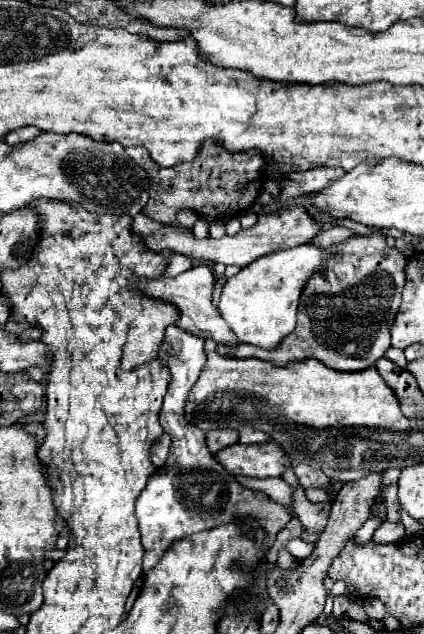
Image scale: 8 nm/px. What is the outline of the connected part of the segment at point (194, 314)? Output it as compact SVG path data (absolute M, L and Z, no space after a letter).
M196 265L196 267L180 273L178 277L162 277L156 281L140 279L134 283L134 287L142 289L146 295L150 295L154 299L164 299L164 301L176 305L180 309L180 319L176 321L176 325L180 329L186 329L202 339L214 339L218 345L224 345L224 347L236 347L240 343L240 339L232 333L232 329L228 329L224 319L220 317L218 307L214 307L212 285L214 285L214 273L208 265Z

